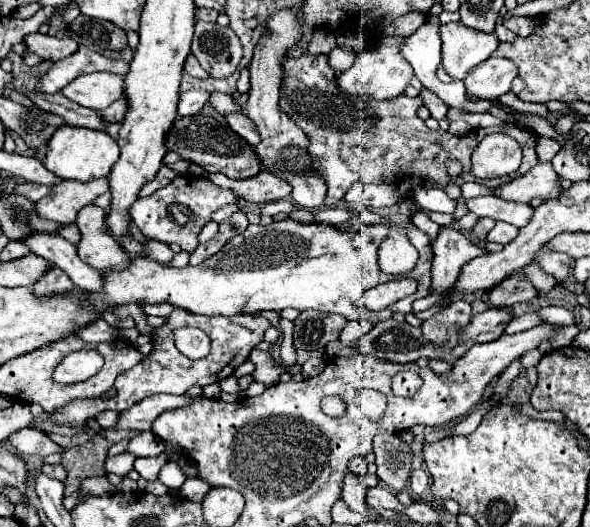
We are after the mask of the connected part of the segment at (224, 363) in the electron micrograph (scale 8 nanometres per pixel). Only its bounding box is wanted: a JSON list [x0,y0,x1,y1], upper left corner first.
[30,308,270,428]

